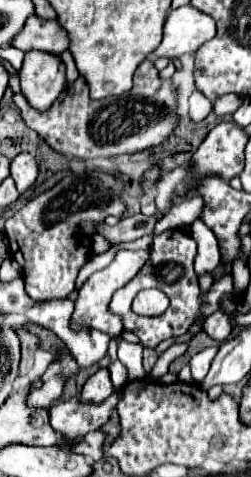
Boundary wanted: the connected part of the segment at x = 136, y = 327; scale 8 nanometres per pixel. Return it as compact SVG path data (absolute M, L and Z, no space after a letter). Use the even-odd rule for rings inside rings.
M165 230L163 234L157 234L153 236L153 244L151 244L151 256L149 260L145 262L145 266L141 268L141 272L129 282L125 284L125 288L119 288L111 302L109 302L109 310L117 316L121 316L123 320L123 330L127 332L133 332L139 336L141 344L145 348L155 348L159 342L167 340L167 338L177 338L177 336L183 336L189 328L189 324L193 322L193 318L197 316L199 312L199 284L197 284L197 276L193 272L193 258L195 258L195 252L197 252L197 244L195 240L183 232L183 230ZM143 288L159 288L163 290L171 304L169 308L157 316L157 318L147 318L147 316L137 316L133 310L131 310L131 302L135 298L135 294Z

